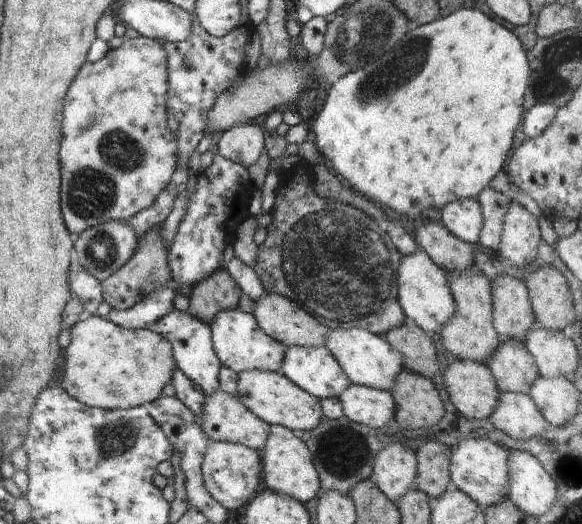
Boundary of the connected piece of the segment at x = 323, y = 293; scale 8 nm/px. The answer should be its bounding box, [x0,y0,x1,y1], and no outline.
[253,159,408,336]

